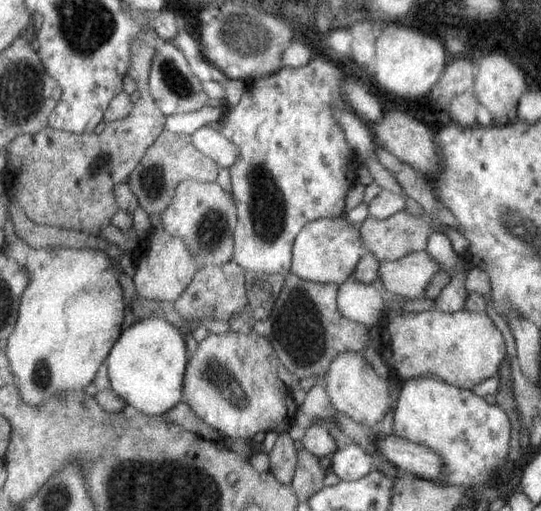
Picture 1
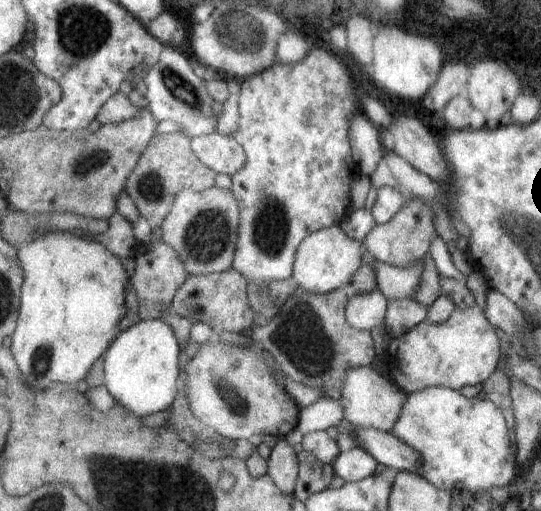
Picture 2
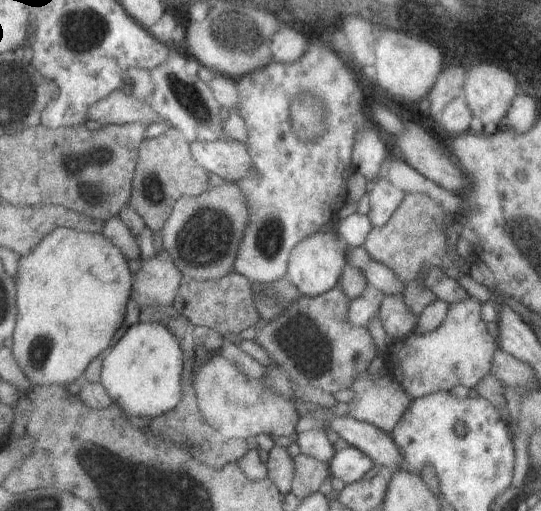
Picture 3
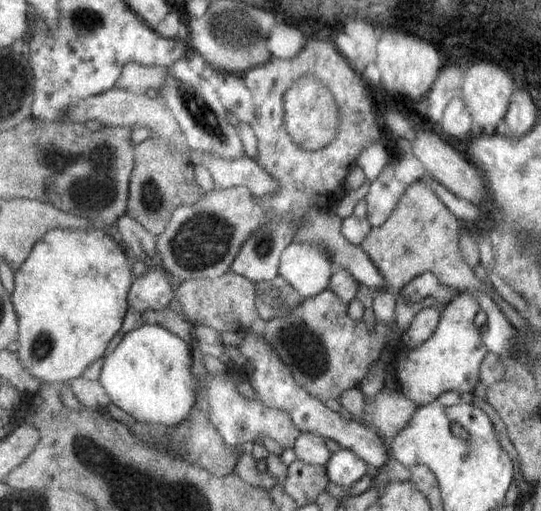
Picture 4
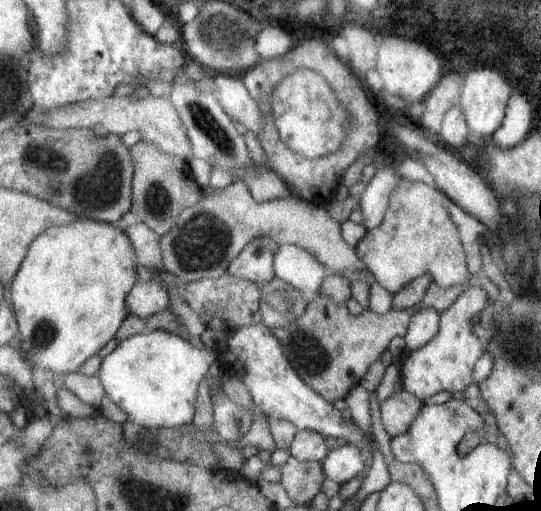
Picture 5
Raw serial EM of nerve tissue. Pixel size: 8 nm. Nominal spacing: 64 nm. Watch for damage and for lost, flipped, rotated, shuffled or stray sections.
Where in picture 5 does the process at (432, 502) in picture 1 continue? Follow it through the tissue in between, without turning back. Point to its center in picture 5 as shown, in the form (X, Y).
(401, 510)

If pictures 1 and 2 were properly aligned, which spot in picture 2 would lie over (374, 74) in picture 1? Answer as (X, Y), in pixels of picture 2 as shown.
(372, 70)

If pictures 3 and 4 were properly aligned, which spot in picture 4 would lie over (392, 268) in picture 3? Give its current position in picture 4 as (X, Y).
(391, 268)

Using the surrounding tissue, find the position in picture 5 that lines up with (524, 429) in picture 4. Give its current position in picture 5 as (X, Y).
(524, 425)

